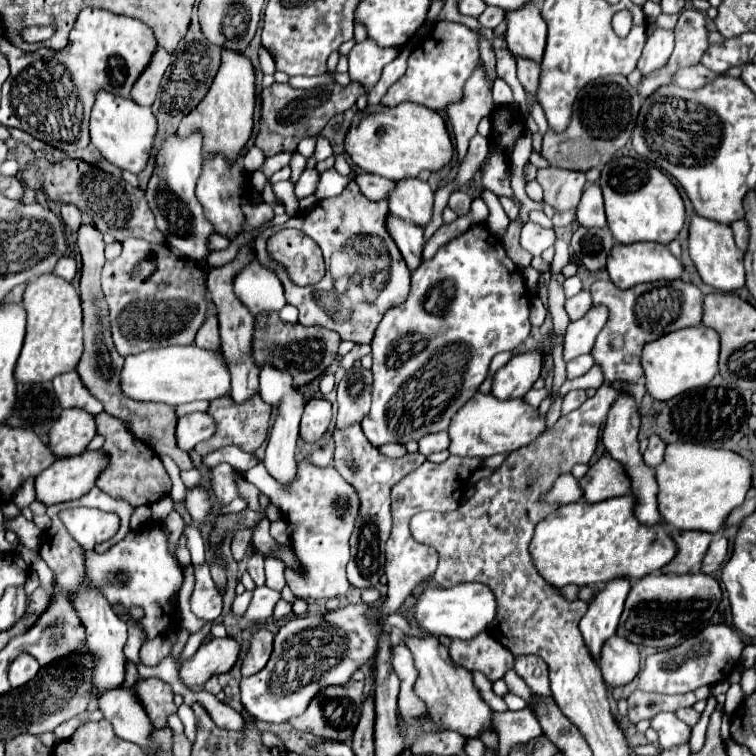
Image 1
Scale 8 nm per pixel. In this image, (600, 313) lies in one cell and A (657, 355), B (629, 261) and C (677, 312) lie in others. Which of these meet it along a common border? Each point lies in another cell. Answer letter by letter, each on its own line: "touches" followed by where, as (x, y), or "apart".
A: apart
B: apart
C: touches (604, 324)

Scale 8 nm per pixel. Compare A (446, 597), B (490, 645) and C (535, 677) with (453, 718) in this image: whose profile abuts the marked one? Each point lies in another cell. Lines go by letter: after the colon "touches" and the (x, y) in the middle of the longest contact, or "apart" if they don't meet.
A: touches (434, 634)
B: touches (456, 662)
C: apart

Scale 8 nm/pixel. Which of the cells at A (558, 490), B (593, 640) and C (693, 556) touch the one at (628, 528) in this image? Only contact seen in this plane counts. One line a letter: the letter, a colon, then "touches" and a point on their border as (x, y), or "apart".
A: touches (572, 502)
B: touches (620, 578)
C: touches (675, 553)

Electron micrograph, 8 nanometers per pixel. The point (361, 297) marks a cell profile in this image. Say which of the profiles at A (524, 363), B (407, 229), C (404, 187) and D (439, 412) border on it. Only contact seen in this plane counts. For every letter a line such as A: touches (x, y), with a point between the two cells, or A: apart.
A: apart
B: touches (396, 245)
C: touches (388, 207)
D: touches (392, 306)

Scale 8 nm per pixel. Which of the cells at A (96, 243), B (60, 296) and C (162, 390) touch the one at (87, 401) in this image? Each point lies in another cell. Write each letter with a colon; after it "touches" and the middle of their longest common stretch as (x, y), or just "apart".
A: touches (87, 390)
B: touches (64, 372)
C: apart

